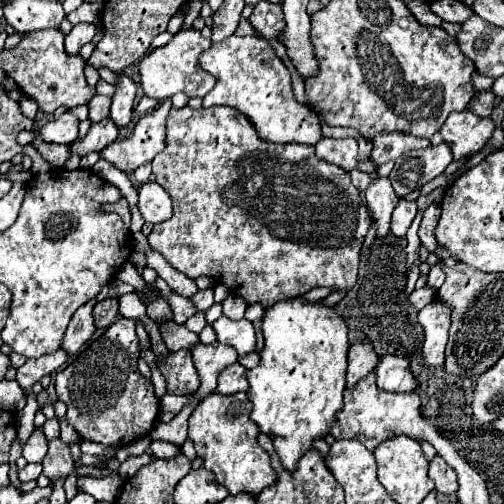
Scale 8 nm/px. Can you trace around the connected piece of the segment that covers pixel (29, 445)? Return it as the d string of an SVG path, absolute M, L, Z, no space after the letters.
M37 429L33 431L33 435L31 435L31 439L25 443L25 447L23 447L23 457L31 463L41 463L43 461L43 457L45 457L45 453L47 453L47 439L45 439L45 435L43 433L39 433Z

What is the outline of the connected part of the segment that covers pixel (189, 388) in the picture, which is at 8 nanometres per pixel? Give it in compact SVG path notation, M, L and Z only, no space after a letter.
M169 351L167 355L155 357L155 365L167 381L167 393L171 395L191 395L197 393L201 381L193 365L191 351Z

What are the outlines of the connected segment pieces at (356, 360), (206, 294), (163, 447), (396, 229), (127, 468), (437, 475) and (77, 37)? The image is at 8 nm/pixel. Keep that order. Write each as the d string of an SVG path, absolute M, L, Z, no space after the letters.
M357 341L349 347L349 369L347 369L347 387L355 387L359 379L371 373L377 365L377 355L369 343Z
M205 289L205 291L199 291L197 295L191 297L193 305L199 309L199 311L207 311L211 305L215 305L215 299L213 299L213 289Z
M151 441L151 449L153 449L153 457L157 459L171 459L179 451L175 443L167 443L167 441Z
M399 199L397 207L393 211L393 219L391 219L391 233L395 237L405 237L405 233L411 227L415 215L417 215L417 205L409 203L405 199Z
M144 453L140 456L128 457L128 459L120 465L119 475L123 479L131 478L135 475L135 469L141 468L153 459L152 456Z
M439 455L429 461L429 477L435 481L435 489L439 493L451 495L457 491L457 475L443 459L439 459Z
M79 23L79 25L73 25L71 33L65 35L65 51L69 55L79 53L79 49L85 43L89 43L97 33L99 33L99 25L97 23Z

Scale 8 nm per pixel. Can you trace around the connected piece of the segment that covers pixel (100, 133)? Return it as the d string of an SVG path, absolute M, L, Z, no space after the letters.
M103 119L99 123L93 123L89 133L83 139L77 139L75 143L71 143L69 151L71 155L85 157L87 153L101 151L103 147L113 143L117 137L119 137L119 129L115 127L115 123L111 119Z

